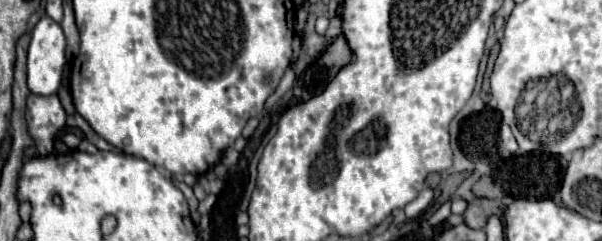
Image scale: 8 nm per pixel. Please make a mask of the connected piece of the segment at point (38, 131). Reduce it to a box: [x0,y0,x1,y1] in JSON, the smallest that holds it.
[27,95,65,155]

